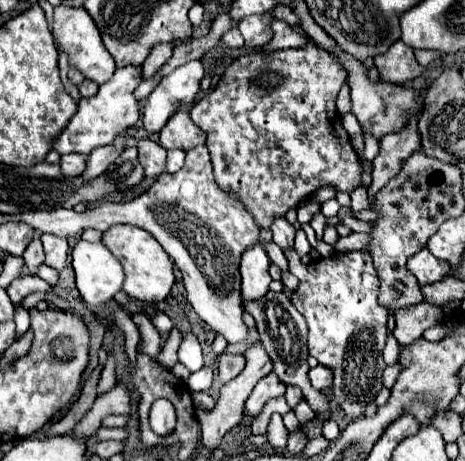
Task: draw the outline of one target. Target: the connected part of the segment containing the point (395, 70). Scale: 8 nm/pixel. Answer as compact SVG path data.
M400 39L386 53L378 55L374 63L380 71L380 79L388 83L402 85L424 73L424 67L414 57L414 49L402 43Z

